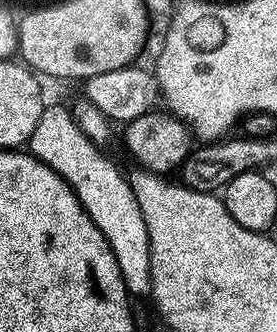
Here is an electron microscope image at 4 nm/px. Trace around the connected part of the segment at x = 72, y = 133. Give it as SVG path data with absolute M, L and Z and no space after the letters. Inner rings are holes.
M61 105L46 106L31 138L29 149L32 155L49 165L75 190L79 202L110 243L128 294L134 298L152 296L152 247L149 245L149 229L141 205L133 193L130 180L103 154L95 143L81 133L74 112Z

